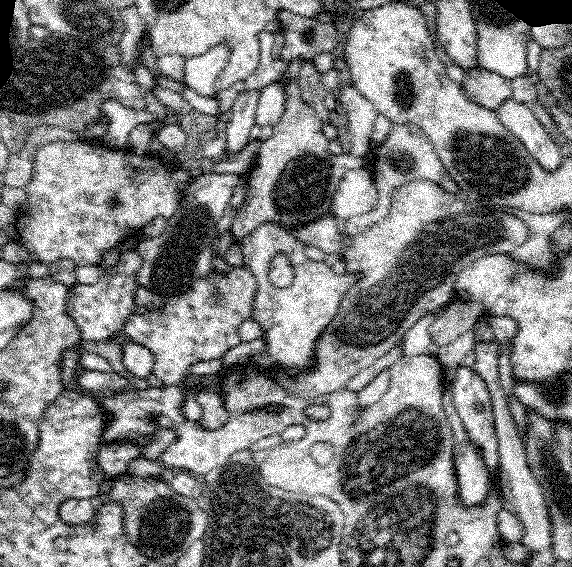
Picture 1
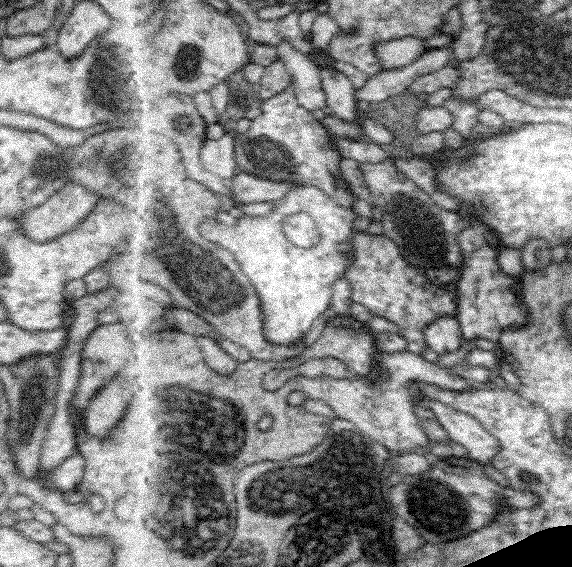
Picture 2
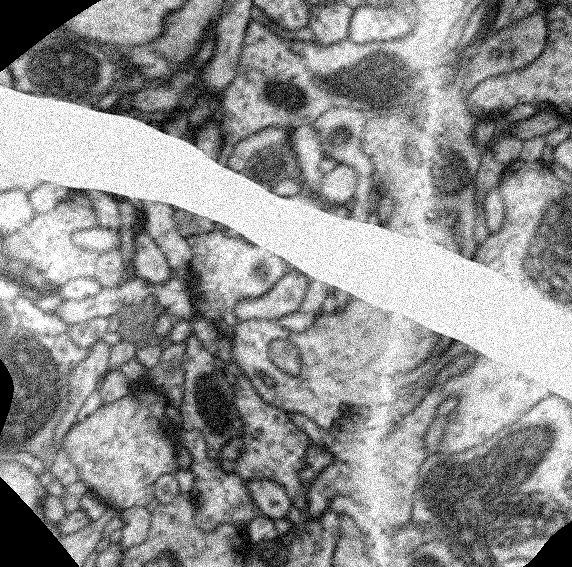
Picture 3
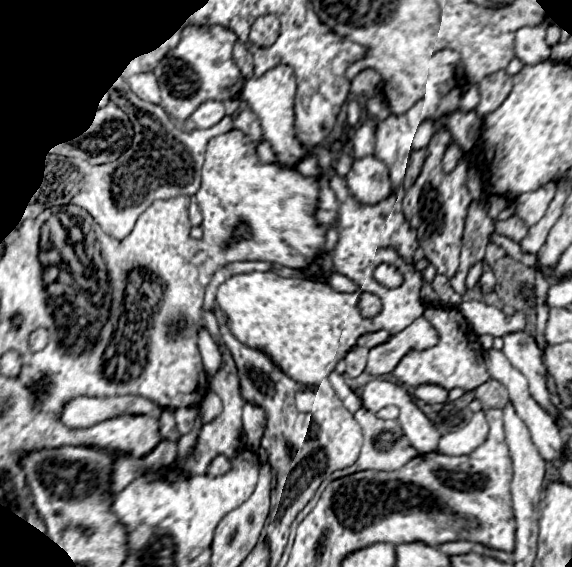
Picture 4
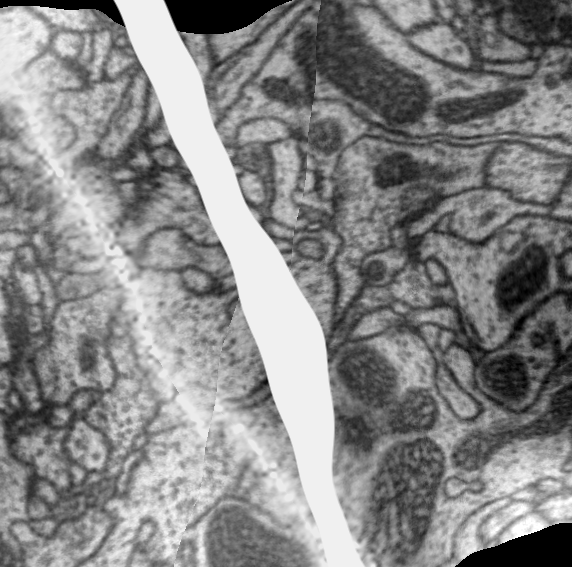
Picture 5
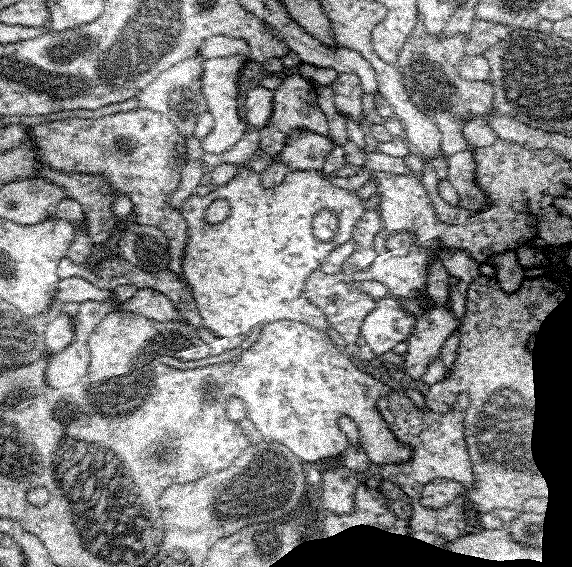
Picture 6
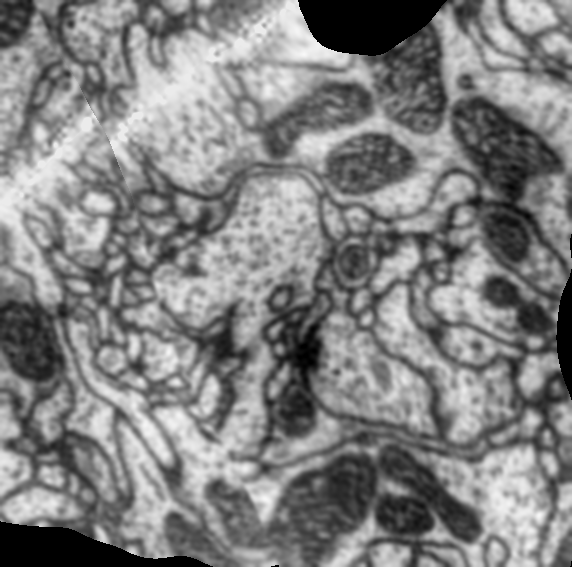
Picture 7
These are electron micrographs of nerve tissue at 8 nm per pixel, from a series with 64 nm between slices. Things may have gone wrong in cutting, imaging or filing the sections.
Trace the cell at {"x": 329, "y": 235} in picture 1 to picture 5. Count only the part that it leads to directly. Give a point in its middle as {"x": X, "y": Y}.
{"x": 166, "y": 251}

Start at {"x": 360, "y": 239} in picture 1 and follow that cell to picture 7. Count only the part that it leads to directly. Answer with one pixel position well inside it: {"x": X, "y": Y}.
{"x": 346, "y": 366}

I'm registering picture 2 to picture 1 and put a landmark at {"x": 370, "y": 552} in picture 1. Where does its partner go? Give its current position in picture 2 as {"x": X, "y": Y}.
{"x": 204, "y": 518}

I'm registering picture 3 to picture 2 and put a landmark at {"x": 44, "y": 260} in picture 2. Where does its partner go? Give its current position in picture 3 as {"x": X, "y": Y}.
{"x": 547, "y": 67}

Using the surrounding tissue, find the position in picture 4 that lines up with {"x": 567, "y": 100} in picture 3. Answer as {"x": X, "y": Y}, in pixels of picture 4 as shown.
{"x": 170, "y": 493}

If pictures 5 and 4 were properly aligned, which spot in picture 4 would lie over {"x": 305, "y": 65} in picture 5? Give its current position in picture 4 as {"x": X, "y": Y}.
{"x": 475, "y": 511}

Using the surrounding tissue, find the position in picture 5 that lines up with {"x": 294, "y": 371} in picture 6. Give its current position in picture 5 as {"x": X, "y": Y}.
{"x": 186, "y": 473}

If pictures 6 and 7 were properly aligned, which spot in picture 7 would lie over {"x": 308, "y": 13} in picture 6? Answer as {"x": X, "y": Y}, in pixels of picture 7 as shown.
{"x": 129, "y": 439}

